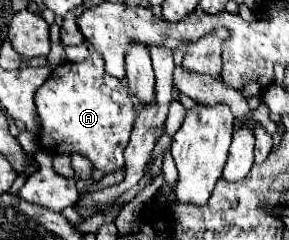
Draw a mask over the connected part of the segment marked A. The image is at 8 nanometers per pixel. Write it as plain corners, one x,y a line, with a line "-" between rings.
93,53
89,59
81,63
63,63
55,67
51,77
35,93
35,105
41,119
39,141
41,145
45,145
45,149
51,155
81,153
91,159
95,169
101,169
105,173
123,169
123,151
127,147
127,141
135,123
135,109
133,109
133,103
129,99
125,85
119,79
105,73
105,61
99,53

